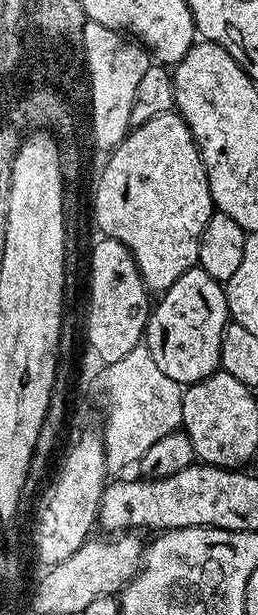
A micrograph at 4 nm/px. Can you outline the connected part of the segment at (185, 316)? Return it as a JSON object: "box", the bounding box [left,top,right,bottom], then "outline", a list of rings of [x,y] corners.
{"box":[143,268,230,387],"outline":[[[202,268],[187,269],[168,290],[159,294],[157,301],[160,302],[157,305],[155,302],[154,308],[148,314],[143,344],[147,345],[159,369],[184,387],[200,382],[217,372],[220,369],[222,335],[224,328],[230,323],[225,286],[210,275],[206,275]]]}

